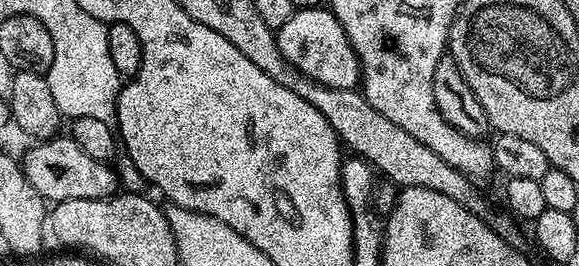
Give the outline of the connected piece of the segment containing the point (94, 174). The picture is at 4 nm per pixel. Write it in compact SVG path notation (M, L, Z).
M59 135L49 141L39 141L29 146L26 158L20 164L28 183L36 187L36 191L47 202L57 203L68 199L100 199L107 200L115 196L119 188L111 166L105 161L92 159L92 155L84 155L80 147L69 135Z

